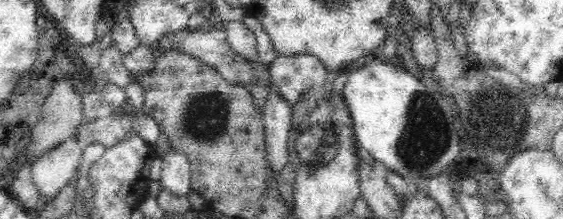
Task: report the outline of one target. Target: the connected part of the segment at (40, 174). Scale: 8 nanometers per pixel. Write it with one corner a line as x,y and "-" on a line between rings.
76,136
62,142
48,154
42,154
42,158
30,166
38,192
46,198
54,198
76,176
82,154
84,152
80,150

